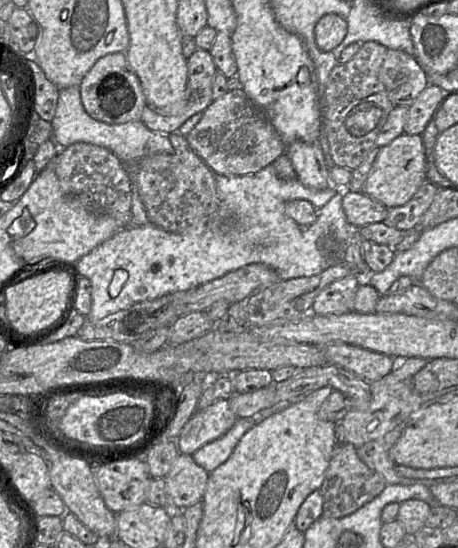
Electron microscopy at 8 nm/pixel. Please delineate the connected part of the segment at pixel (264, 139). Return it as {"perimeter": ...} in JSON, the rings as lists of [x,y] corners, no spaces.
{"perimeter":[[[243,89],[231,90],[213,100],[202,113],[195,127],[186,135],[190,148],[214,172],[225,176],[253,174],[272,164],[286,152],[287,145],[268,120],[264,111],[245,93]]]}

